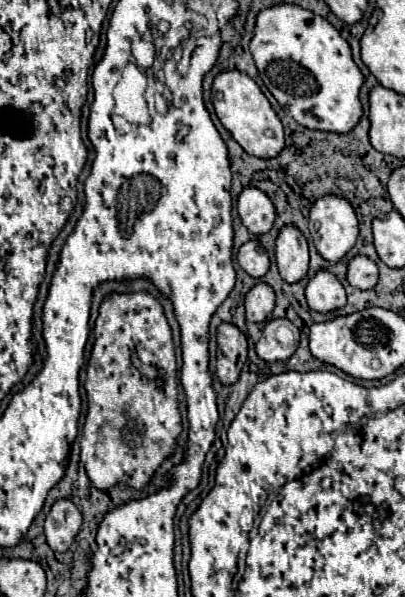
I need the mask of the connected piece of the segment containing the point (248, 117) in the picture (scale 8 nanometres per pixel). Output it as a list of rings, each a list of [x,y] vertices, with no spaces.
[[[233,69],[233,71],[223,71],[223,73],[215,75],[211,95],[213,95],[211,99],[213,99],[215,113],[221,121],[221,125],[233,135],[233,139],[247,153],[267,159],[267,157],[275,157],[283,149],[283,145],[285,145],[283,125],[281,125],[277,113],[271,109],[267,97],[259,89],[259,85],[247,73]]]

